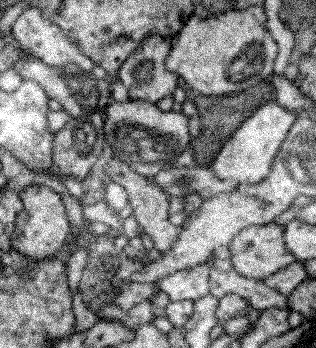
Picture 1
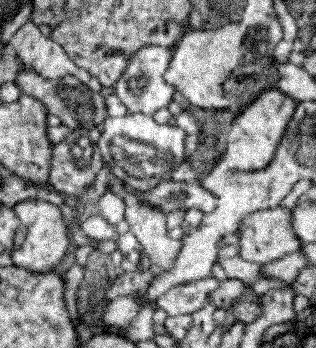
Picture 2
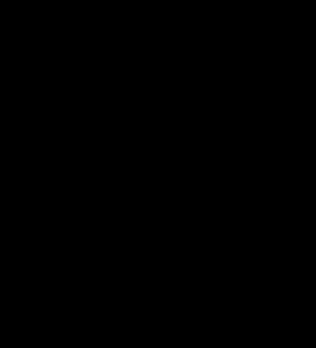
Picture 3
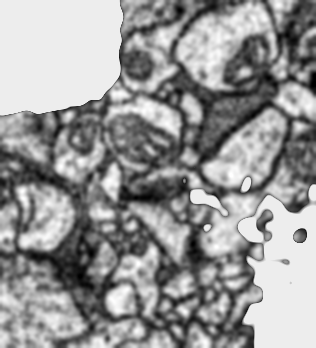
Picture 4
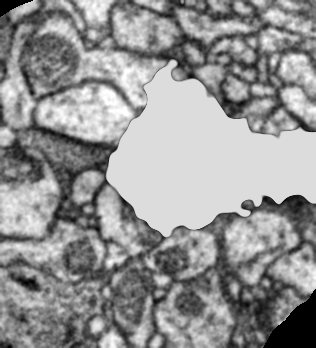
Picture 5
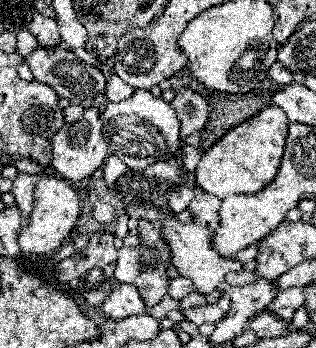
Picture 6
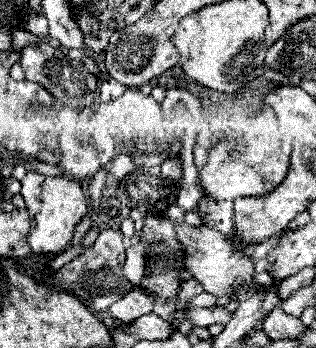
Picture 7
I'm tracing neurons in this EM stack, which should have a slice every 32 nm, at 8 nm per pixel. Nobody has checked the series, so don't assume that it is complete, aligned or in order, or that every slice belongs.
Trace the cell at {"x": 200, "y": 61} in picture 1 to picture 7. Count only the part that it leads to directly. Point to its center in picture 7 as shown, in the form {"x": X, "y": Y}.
{"x": 223, "y": 46}

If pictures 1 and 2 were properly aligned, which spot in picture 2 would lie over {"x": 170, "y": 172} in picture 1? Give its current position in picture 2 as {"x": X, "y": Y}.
{"x": 167, "y": 187}

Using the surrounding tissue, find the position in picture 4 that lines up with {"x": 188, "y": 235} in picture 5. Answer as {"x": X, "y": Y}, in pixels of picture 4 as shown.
{"x": 91, "y": 162}

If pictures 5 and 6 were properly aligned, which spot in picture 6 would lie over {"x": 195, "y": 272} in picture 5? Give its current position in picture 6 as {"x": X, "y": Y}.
{"x": 57, "y": 145}

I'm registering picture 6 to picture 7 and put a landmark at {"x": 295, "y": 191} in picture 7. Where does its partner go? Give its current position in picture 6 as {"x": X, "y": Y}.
{"x": 287, "y": 190}

